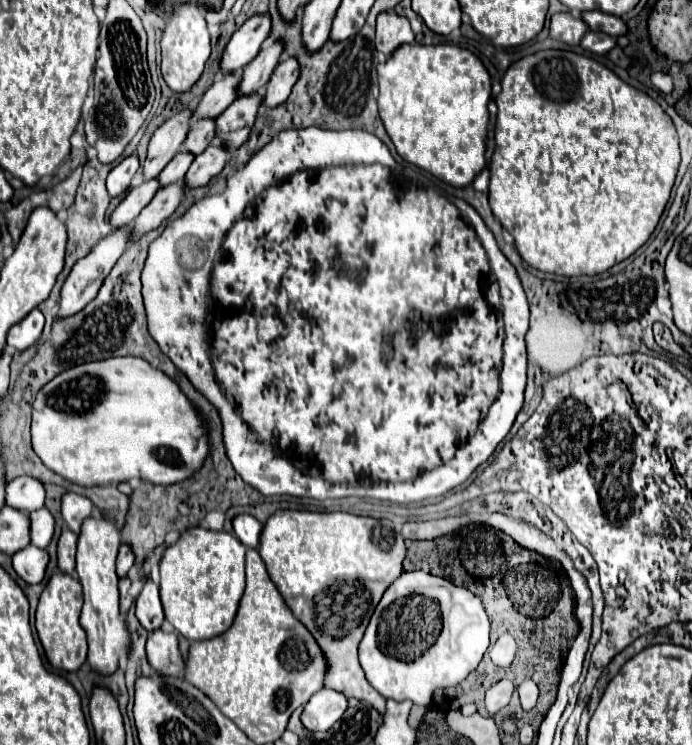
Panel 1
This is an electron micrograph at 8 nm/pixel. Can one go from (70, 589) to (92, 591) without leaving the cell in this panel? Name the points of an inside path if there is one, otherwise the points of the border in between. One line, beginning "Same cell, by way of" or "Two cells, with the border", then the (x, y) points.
Two cells, with the border (75, 575), (82, 584), (84, 598), (80, 623), (87, 633), (88, 656), (86, 660)

